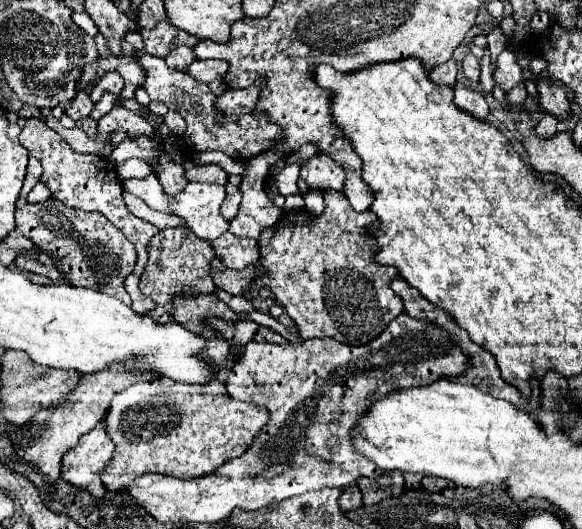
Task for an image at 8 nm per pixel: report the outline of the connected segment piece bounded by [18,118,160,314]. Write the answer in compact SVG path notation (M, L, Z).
M38 118L26 120L18 140L30 152L30 156L36 156L42 162L42 168L44 168L42 182L50 188L52 198L58 198L68 208L82 208L84 206L82 210L86 210L86 212L92 212L92 210L102 212L106 218L110 218L128 236L130 242L134 242L138 262L136 262L134 272L126 278L124 286L126 286L126 292L132 298L132 310L136 310L140 314L146 314L146 312L154 310L156 302L152 302L148 296L140 294L138 284L140 284L140 274L144 272L144 266L146 266L146 260L148 260L148 240L152 240L152 236L156 236L160 232L160 228L156 228L154 224L134 216L132 212L128 212L128 208L124 204L124 198L122 198L122 184L116 178L116 168L108 160L96 158L94 154L76 154L76 150L72 150L72 146L68 146L68 142L64 142L64 138L60 138L60 134L50 130Z

